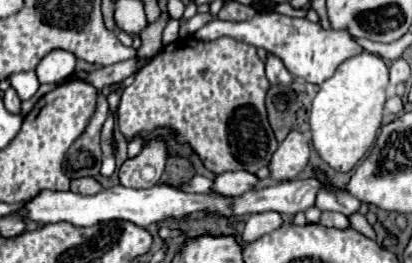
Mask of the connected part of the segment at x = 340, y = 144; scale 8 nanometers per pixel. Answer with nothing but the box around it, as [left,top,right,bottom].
[309,50,389,172]

